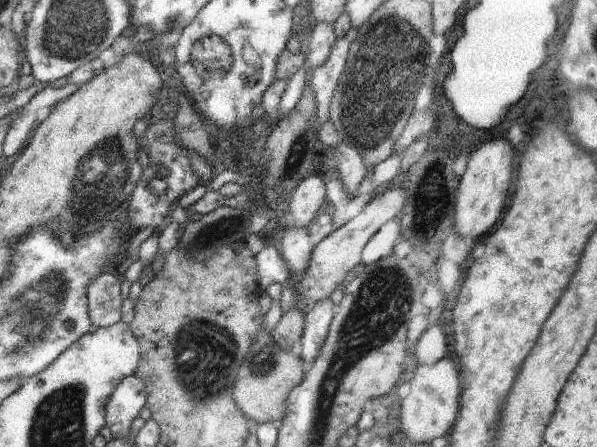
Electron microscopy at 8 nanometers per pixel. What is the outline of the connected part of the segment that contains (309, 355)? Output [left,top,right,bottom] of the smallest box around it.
[290,299,336,363]

